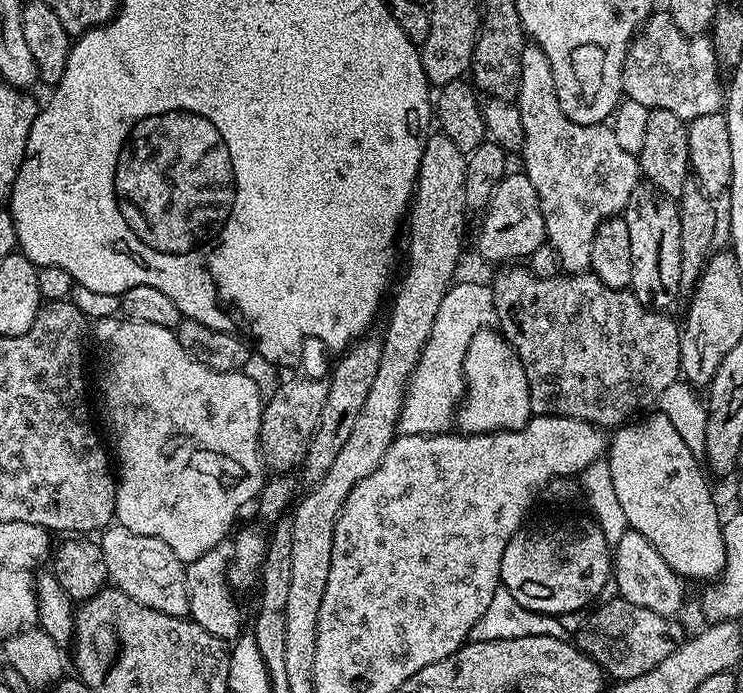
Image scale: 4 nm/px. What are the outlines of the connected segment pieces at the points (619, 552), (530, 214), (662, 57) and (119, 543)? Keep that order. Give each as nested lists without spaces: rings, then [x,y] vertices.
[[[628,530],[618,539],[612,554],[612,572],[619,599],[630,602],[636,608],[654,610],[654,614],[672,618],[684,604],[681,577],[642,534]]]
[[[523,170],[509,171],[494,190],[490,202],[483,209],[480,229],[476,232],[476,252],[495,266],[512,262],[515,256],[529,258],[546,244],[546,226],[540,209],[538,190]]]
[[[656,10],[644,21],[628,49],[623,66],[623,93],[646,108],[670,110],[687,122],[723,109],[726,90],[720,72],[709,37],[682,34],[666,10]]]
[[[116,522],[103,529],[98,543],[102,550],[102,558],[106,562],[108,579],[115,587],[122,589],[130,598],[134,598],[134,602],[150,606],[150,610],[158,610],[171,616],[188,616],[185,565],[174,554],[174,550],[166,546],[166,542],[134,534]]]

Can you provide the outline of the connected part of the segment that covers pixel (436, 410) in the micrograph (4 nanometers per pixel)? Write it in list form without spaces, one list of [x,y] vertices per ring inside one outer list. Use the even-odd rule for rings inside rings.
[[[464,280],[453,283],[448,289],[446,298],[442,298],[442,306],[438,306],[438,318],[434,318],[434,330],[430,330],[430,338],[420,355],[420,361],[412,371],[415,376],[432,376],[432,428],[438,428],[442,434],[453,427],[456,409],[464,398],[463,360],[471,339],[483,329],[496,324],[496,311],[492,289],[487,283],[479,284],[476,280]]]

